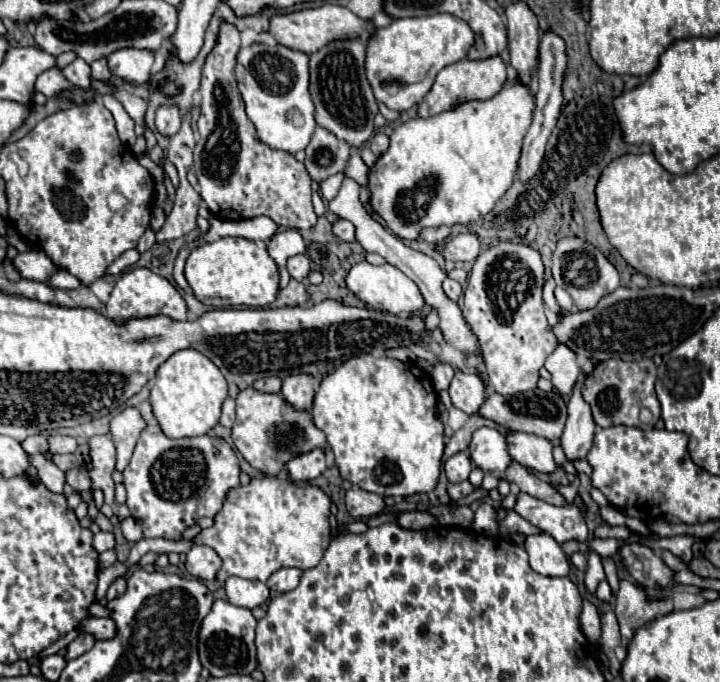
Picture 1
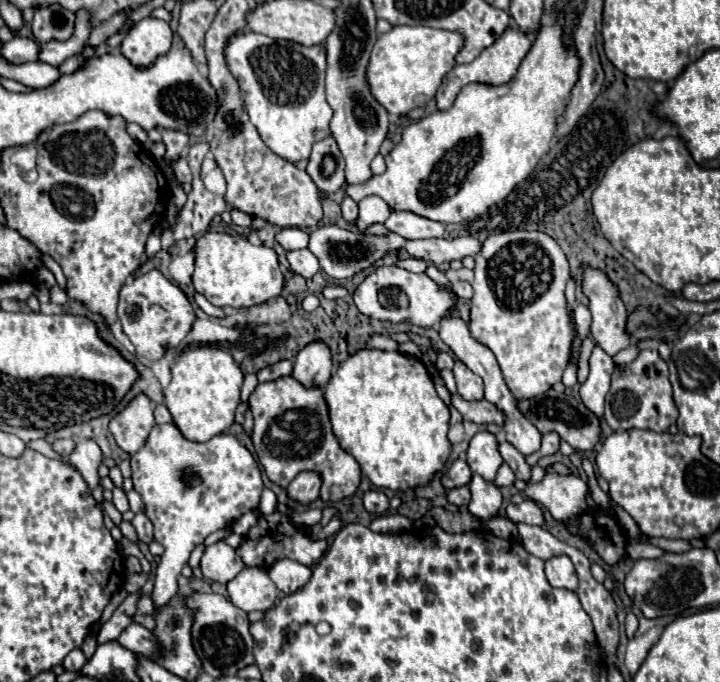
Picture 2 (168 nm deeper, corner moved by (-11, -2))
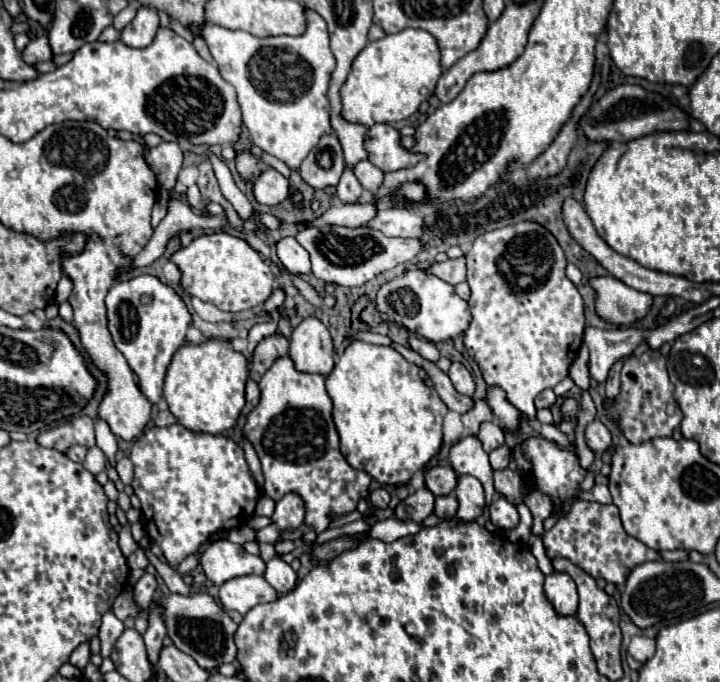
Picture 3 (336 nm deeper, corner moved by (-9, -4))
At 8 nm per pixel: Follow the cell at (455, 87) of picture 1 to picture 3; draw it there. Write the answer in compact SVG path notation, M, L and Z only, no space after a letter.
M530 1L526 5L514 5L514 3L508 3L504 13L492 21L488 25L488 31L482 39L482 43L478 45L478 49L470 51L470 55L462 57L458 63L454 63L450 69L446 69L436 85L436 97L442 101L442 103L450 103L460 91L462 87L466 85L466 81L474 75L474 73L480 73L480 71L498 71L498 69L504 69L508 65L512 65L522 53L524 53L524 47L526 47L526 39L528 39L528 33L532 29L532 23L536 19L540 11L540 5L538 1Z

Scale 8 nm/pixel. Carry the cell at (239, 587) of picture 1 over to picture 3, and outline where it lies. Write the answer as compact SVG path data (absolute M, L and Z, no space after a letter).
M244 575L244 577L234 577L230 581L226 581L222 587L220 587L220 601L222 601L222 607L226 611L234 609L238 613L248 613L254 605L260 605L260 603L270 603L278 597L278 593L274 591L274 587L262 577L262 575Z

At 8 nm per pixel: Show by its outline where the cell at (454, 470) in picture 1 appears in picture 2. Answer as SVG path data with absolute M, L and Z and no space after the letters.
M456 459L448 471L442 475L442 485L444 489L454 489L454 487L462 487L468 485L472 479L472 471L466 463L466 459Z

